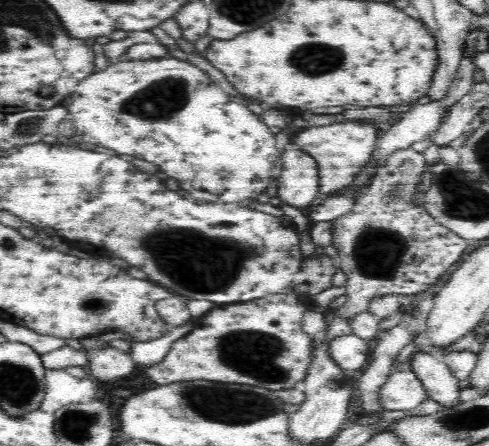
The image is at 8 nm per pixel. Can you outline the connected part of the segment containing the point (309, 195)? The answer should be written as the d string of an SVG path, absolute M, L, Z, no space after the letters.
M288 150L281 156L284 162L278 178L278 194L284 202L302 209L311 205L320 187L319 169L312 155L302 150Z

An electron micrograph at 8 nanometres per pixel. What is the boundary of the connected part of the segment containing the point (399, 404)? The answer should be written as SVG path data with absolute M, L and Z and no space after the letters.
M393 370L380 387L379 401L383 410L412 410L428 400L428 392L411 370Z

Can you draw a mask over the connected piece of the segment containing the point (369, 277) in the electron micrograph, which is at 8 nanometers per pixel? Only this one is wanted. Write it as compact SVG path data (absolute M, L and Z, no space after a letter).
M403 149L386 158L386 164L377 170L368 191L356 201L348 214L342 214L332 221L332 246L338 251L339 268L346 274L346 302L334 310L338 318L350 319L367 311L369 302L375 296L387 294L413 295L425 292L438 278L450 273L452 264L458 264L468 240L458 236L449 228L438 224L422 206L414 203L418 185L426 170L424 153Z

